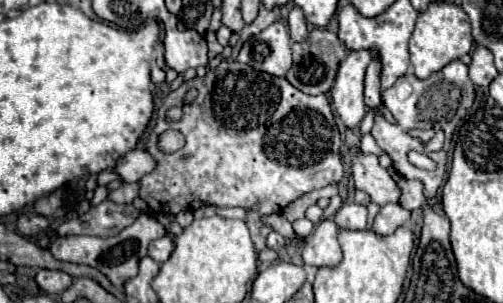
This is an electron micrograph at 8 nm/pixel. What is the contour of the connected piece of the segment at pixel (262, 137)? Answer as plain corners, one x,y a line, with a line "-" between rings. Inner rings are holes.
221,61
221,65
215,71
207,71
203,79
195,77
165,97
163,107
157,111
155,127
145,141
145,149
155,159
157,167
139,181
139,195
153,209
153,213
165,215
177,215
181,209
195,211
205,205
251,207
257,203
259,213
247,213
247,225
253,235
255,249
261,251
265,249
265,239
259,235
257,221
263,215
281,213
289,203
293,203
301,195
321,189
329,183
341,181
345,167
341,161
339,147
339,129
335,125
331,105
325,95
307,95
295,89
285,77
261,73
237,61
-
189,89
197,89
197,97
193,99
193,103
183,105
183,117
177,123
167,123
165,111
173,107
177,101
185,101
-
171,127
183,133
185,145
177,153
165,155
157,149
157,137

